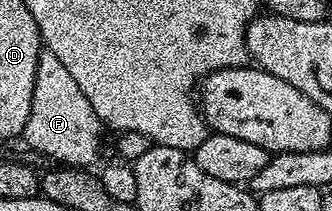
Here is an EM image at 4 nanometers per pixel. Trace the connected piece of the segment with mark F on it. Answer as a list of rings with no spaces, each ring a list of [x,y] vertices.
[[[41,50],[38,73],[35,76],[34,100],[30,117],[24,128],[22,139],[36,152],[46,155],[56,163],[75,168],[85,168],[94,162],[100,147],[100,133],[104,126],[79,90],[70,71],[53,52]]]

